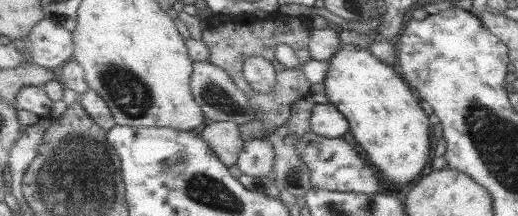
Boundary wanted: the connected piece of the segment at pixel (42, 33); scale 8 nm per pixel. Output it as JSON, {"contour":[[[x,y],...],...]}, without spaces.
{"contour":[[[42,20],[22,39],[32,61],[48,69],[62,67],[74,59],[75,43],[72,31],[50,20]]]}

